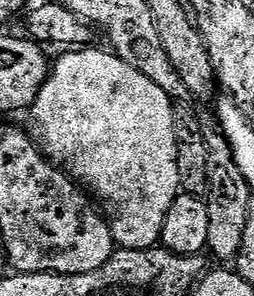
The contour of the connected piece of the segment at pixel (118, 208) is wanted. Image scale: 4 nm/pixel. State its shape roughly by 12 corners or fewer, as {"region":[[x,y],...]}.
{"region":[[68,49],[30,108],[45,159],[160,243],[174,104],[111,50]]}

